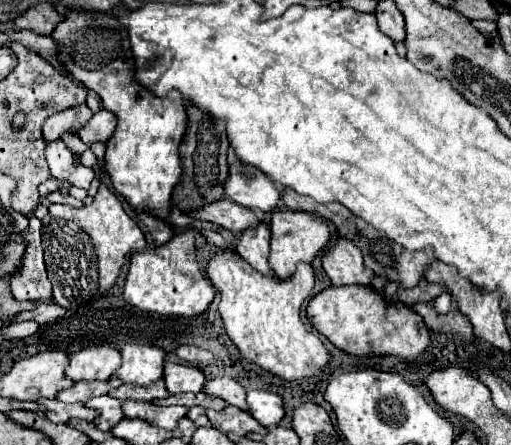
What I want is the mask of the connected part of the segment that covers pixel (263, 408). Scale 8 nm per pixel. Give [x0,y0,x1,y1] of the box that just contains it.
[248,390,286,428]

